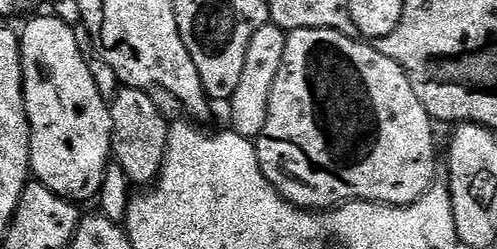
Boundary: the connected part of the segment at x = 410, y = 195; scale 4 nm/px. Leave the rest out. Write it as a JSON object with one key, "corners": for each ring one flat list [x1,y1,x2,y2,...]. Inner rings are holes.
{"corners":[[300,28,288,33,283,50,283,66,279,66,279,74,275,78,275,86,271,90,271,102,267,114,267,126,263,126,261,135,255,141,259,166,263,174,271,182,271,186,289,203,299,208,310,210,328,210,342,202,350,200,370,200,372,204,393,204,402,208,421,200,434,187,437,176,437,144,433,141,435,121,427,114,423,102,415,98,415,90,411,90,411,82,405,71,387,54,379,54,369,44,347,38,333,28]]}

